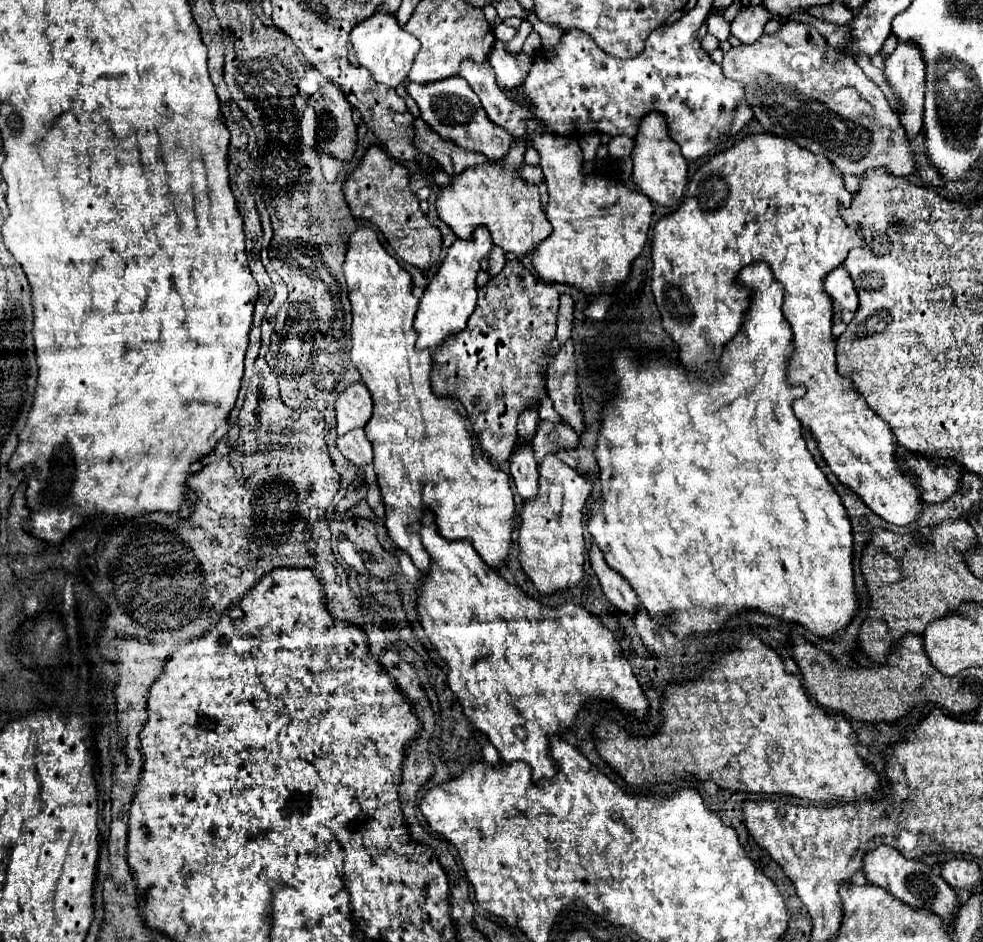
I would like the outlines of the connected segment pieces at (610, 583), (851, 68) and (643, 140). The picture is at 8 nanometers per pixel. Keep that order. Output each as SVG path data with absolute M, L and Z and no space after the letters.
M596 544L590 548L590 562L592 562L592 570L596 572L596 576L602 584L602 592L610 600L610 604L616 606L616 610L620 610L620 612L634 616L636 610L640 608L638 594L632 590L632 586L618 572L614 572L604 562L604 556Z
M790 20L776 34L762 34L758 42L726 52L722 70L726 78L744 84L746 100L754 106L756 120L766 132L794 140L798 146L826 156L838 172L856 176L864 176L874 168L884 168L896 176L910 176L916 172L906 130L900 126L898 114L892 112L882 90L864 76L852 56L844 58L836 52L836 48L830 46L814 26Z
M650 112L640 122L640 130L638 130L638 136L634 138L634 142L636 142L636 146L632 152L632 162L634 162L632 180L638 186L638 190L660 206L678 204L678 200L682 198L684 188L686 188L688 166L686 166L684 156L680 154L680 146L676 146L676 142L668 136L666 118L662 118L662 114Z

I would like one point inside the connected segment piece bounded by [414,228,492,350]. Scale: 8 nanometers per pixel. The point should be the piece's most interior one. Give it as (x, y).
(450, 298)

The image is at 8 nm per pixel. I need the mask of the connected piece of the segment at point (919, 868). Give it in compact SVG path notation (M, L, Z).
M878 846L876 850L866 852L866 856L864 856L864 874L866 874L866 880L870 884L888 890L900 902L904 902L912 908L920 908L920 910L924 908L924 910L940 916L948 924L954 922L956 912L960 908L960 900L956 898L956 910L954 910L954 890L928 864L924 864L920 860L908 860L892 846Z

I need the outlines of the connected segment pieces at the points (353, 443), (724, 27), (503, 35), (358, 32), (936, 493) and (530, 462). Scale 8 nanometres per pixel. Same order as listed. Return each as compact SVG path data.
M362 428L350 430L344 436L338 436L338 450L344 454L346 460L350 460L356 466L366 466L372 462L372 442L364 434Z
M714 14L708 16L706 26L708 26L708 32L712 36L716 36L720 42L724 42L724 40L730 38L730 24L722 16L714 16Z
M502 22L502 24L498 24L498 26L494 28L494 36L496 36L498 40L502 40L502 42L508 42L508 40L512 40L512 38L516 36L516 28L510 28L510 26L506 26L506 24Z
M372 14L352 30L350 42L356 52L358 64L370 70L374 82L390 88L396 88L404 82L420 50L420 42L412 34L408 34L402 26L398 26L398 20L392 14Z
M900 448L898 464L908 470L914 470L914 474L920 478L922 500L926 504L946 502L950 496L954 496L960 490L960 478L964 470L956 462L932 464L928 458L918 458L908 450Z
M516 446L510 456L510 474L522 500L534 500L538 494L538 470L532 446Z

